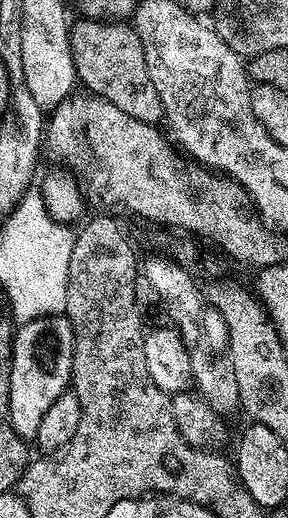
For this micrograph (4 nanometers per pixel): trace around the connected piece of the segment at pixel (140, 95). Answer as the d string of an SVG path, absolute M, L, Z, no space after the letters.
M84 17L79 23L70 23L70 39L72 61L75 62L77 82L89 94L98 95L104 101L116 105L120 113L128 113L128 117L136 117L136 121L158 125L163 122L162 102L148 77L148 65L144 61L144 49L137 31L126 21L107 21L102 17Z

